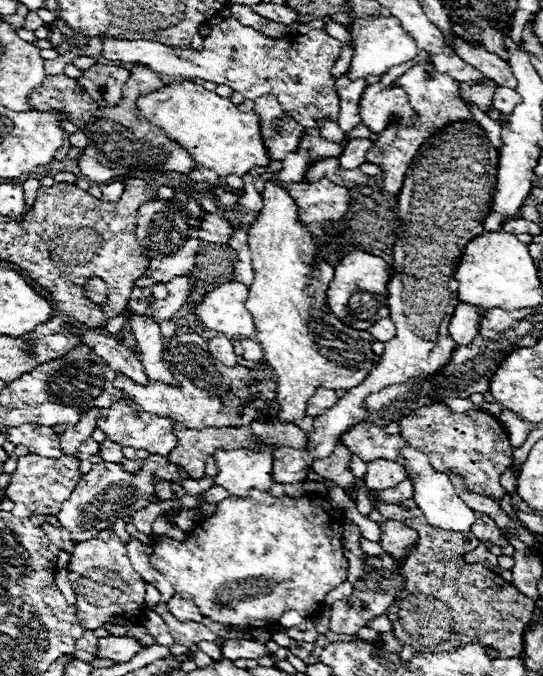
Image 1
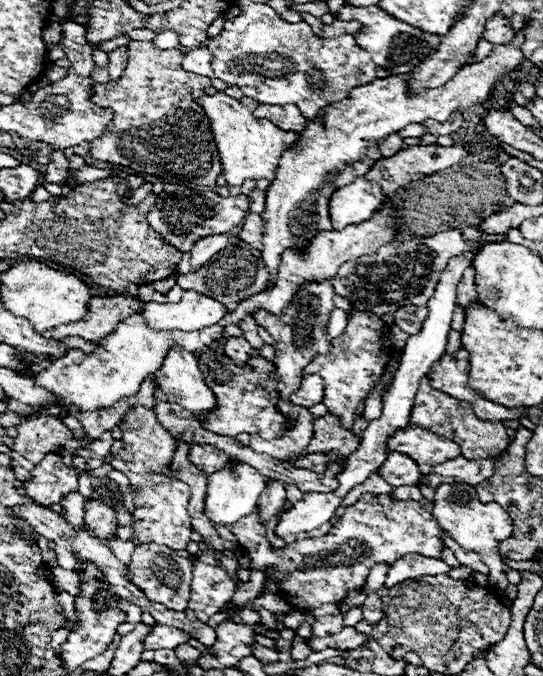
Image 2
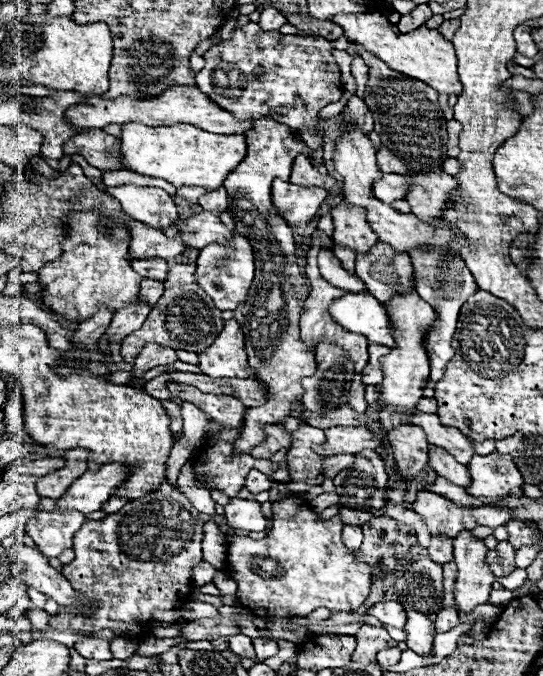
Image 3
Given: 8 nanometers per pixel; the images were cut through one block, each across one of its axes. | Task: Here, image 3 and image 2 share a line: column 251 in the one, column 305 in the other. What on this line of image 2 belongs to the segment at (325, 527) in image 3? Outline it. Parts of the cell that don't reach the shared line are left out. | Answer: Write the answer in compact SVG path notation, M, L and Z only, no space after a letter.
M362 494L362 498L354 504L348 506L344 516L340 516L334 524L330 534L320 536L320 538L304 538L298 540L290 546L286 546L280 552L274 552L266 540L266 528L260 526L258 522L258 514L252 512L252 516L244 516L244 520L238 520L236 524L230 526L232 534L238 538L238 544L250 554L252 564L250 568L270 568L268 570L268 578L278 578L282 580L282 596L294 604L298 610L314 610L326 602L342 602L346 594L360 590L366 584L368 572L374 564L388 564L392 566L398 558L406 556L406 554L420 554L426 558L440 558L442 548L444 548L444 540L442 534L444 530L440 528L440 524L436 524L436 520L432 518L432 510L434 504L428 502L426 498L414 502L414 500L396 500L392 494Z

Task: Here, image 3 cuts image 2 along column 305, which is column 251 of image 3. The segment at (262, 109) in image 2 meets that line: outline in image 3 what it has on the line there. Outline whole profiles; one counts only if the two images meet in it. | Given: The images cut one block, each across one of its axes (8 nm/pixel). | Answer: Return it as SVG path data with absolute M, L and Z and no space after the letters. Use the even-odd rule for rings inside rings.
M172 86L166 92L162 92L156 98L148 100L128 100L128 98L118 98L118 100L104 100L100 96L90 96L84 104L72 106L66 112L66 120L72 126L86 126L86 128L104 128L108 124L126 124L126 122L142 122L146 126L174 126L174 124L192 124L196 128L216 132L216 134L238 134L246 132L252 128L252 118L248 120L236 120L232 112L220 108L212 100L204 96L196 86ZM222 110L222 114L218 114ZM214 112L214 114L212 114Z

